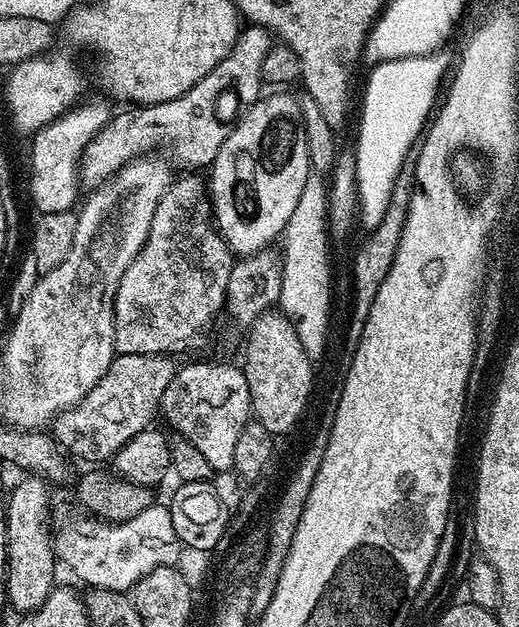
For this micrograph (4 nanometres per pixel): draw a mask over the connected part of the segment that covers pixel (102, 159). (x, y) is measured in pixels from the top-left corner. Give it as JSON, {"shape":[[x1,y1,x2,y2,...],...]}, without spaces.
{"shape":[[245,26,228,56,214,69,210,69,210,73,206,73,206,77,198,81,198,85,182,93,182,97,174,97,174,101,132,105,124,109,128,111,120,111,117,115,115,112,109,118,108,124,91,141,84,144,78,172,81,188,101,187,111,175,118,173,127,163,149,153,159,153,167,157,177,168,178,166,188,167,184,169,211,168,230,130,229,124,224,124,216,116,216,102,227,91,233,91,244,105,257,103,261,99,262,61,266,60,266,53,273,50,272,42,274,43,273,36,266,28]]}

